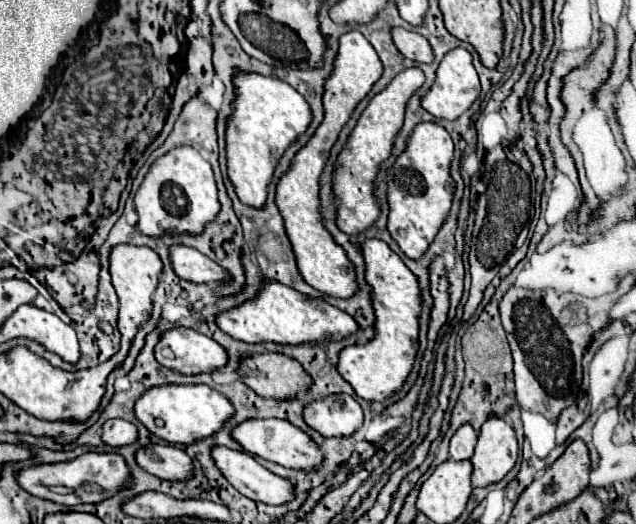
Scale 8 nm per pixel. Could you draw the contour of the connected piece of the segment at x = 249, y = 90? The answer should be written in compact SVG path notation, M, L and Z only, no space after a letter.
M239 69L233 75L233 93L233 113L225 125L227 171L239 201L259 207L267 199L267 185L273 177L279 157L289 147L289 143L307 129L313 115L299 91L271 75L247 73Z

